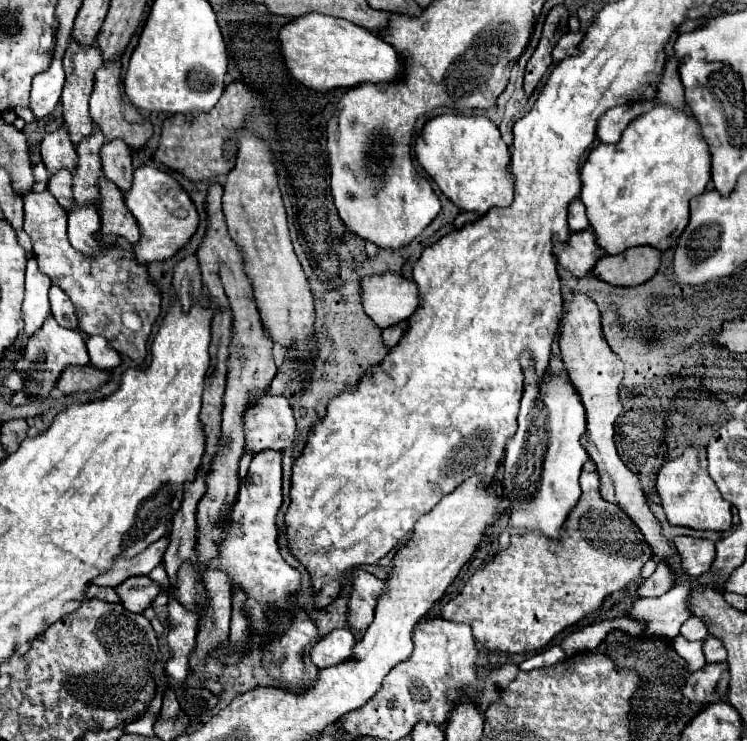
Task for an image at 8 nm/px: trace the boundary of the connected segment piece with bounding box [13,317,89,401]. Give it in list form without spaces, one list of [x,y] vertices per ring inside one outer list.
[[[49,317],[41,329],[37,329],[31,337],[29,343],[25,347],[25,355],[13,365],[13,369],[23,377],[25,387],[23,391],[29,393],[31,401],[45,401],[51,397],[51,391],[55,389],[61,373],[69,367],[69,365],[87,365],[89,363],[89,355],[87,355],[87,347],[85,347],[85,339],[79,335],[79,331],[73,329],[65,329],[61,327],[53,317]]]

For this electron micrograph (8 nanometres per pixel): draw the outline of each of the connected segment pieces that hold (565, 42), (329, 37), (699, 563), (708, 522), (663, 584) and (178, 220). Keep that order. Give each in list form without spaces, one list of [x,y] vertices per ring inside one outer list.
[[[577,31],[577,33],[567,33],[565,37],[561,37],[561,41],[559,41],[559,43],[555,45],[555,49],[553,49],[553,59],[555,59],[555,63],[559,63],[559,61],[565,59],[565,57],[577,55],[583,37],[585,37],[585,33],[581,33],[581,31]]]
[[[321,13],[301,15],[279,31],[279,41],[289,73],[309,89],[329,91],[337,87],[353,87],[359,83],[395,81],[401,69],[399,55],[383,39],[367,29]]]
[[[675,537],[673,543],[683,557],[683,569],[691,577],[699,577],[711,569],[711,563],[715,557],[715,543],[711,539]]]
[[[689,447],[681,457],[667,461],[659,469],[657,493],[661,497],[661,505],[671,525],[703,531],[731,529],[731,505],[721,497],[715,481],[709,477],[705,469],[705,451],[701,447]]]
[[[657,563],[655,573],[637,587],[637,597],[659,597],[675,585],[673,571],[667,563]]]
[[[145,165],[135,169],[133,187],[125,195],[125,203],[141,227],[141,239],[135,245],[135,255],[143,263],[165,261],[187,245],[199,225],[199,213],[185,189],[165,171]]]

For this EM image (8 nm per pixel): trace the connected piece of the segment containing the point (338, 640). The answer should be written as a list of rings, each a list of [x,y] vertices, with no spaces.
[[[333,629],[325,637],[321,637],[313,649],[311,649],[311,661],[315,667],[323,669],[329,665],[335,665],[339,661],[345,661],[345,655],[351,655],[351,649],[355,645],[353,633],[349,629]]]

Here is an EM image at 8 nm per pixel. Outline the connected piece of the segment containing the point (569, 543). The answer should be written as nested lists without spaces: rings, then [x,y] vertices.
[[[583,471],[579,483],[583,493],[577,505],[569,511],[559,537],[549,539],[539,531],[513,529],[509,549],[495,555],[491,563],[487,563],[467,581],[463,593],[443,607],[443,619],[471,625],[475,641],[479,641],[487,649],[507,653],[537,651],[543,649],[557,633],[577,623],[585,615],[597,611],[607,595],[625,589],[631,581],[639,581],[643,563],[653,557],[647,541],[643,539],[643,533],[617,505],[605,501],[599,495],[597,473]]]

